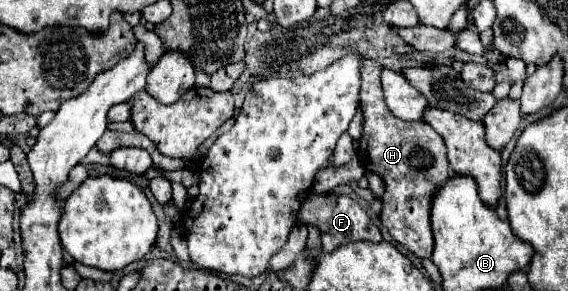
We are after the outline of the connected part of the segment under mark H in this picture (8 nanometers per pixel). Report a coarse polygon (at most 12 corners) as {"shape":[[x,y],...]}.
{"shape":[[378,61],[360,65],[358,159],[382,177],[380,219],[432,255],[432,197],[450,179],[444,139],[400,121]]}

